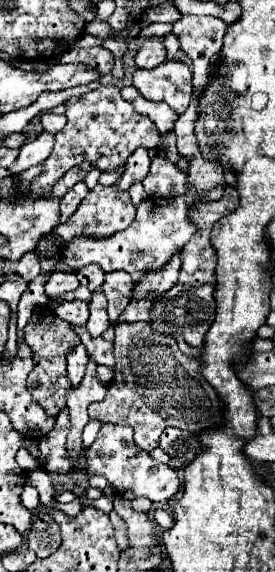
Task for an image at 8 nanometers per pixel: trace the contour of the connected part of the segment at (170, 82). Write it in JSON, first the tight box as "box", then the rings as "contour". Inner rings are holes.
{"box":[132,61,192,113],"contour":[[[164,61],[156,69],[138,69],[132,85],[148,101],[164,101],[176,113],[184,113],[192,99],[192,73],[182,61]]]}

